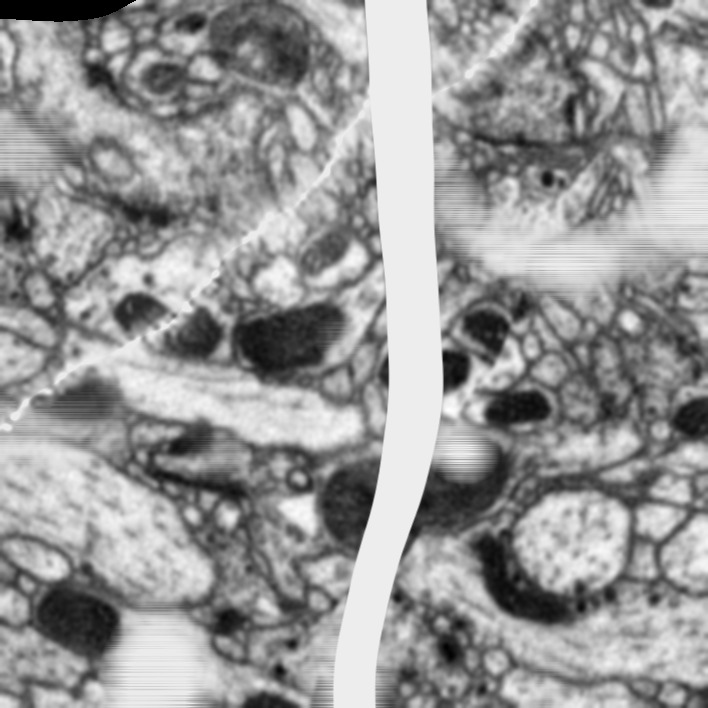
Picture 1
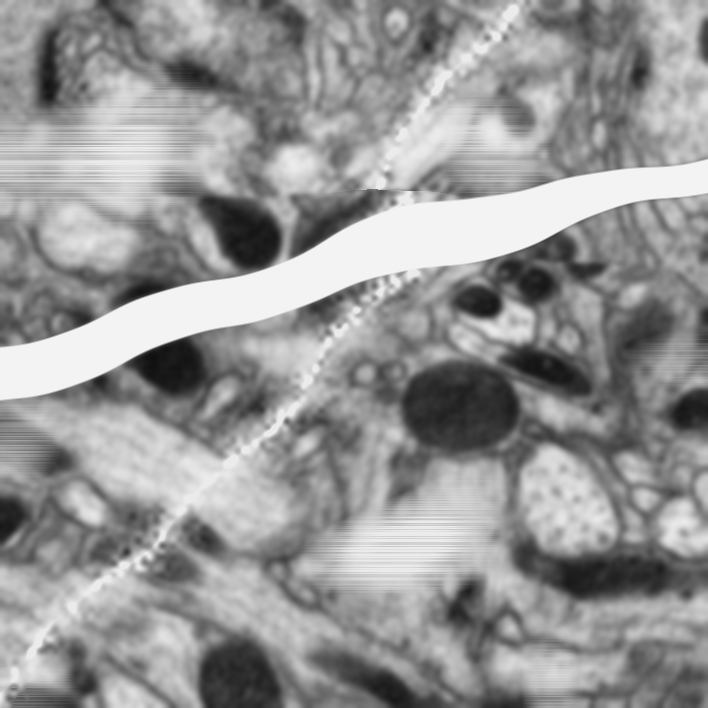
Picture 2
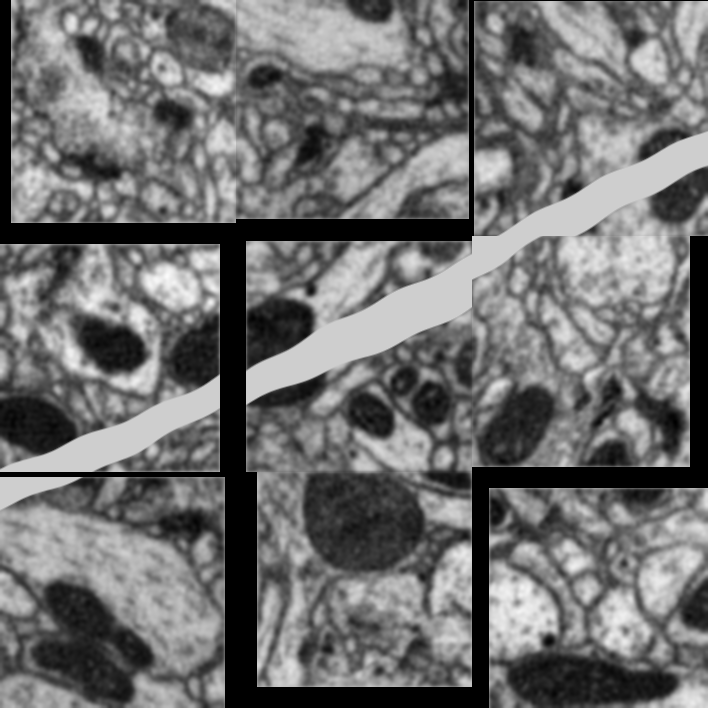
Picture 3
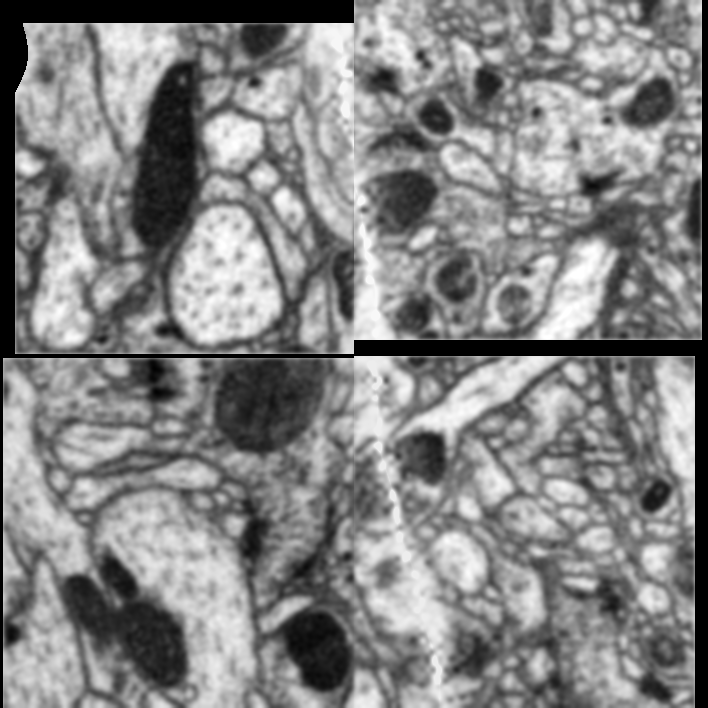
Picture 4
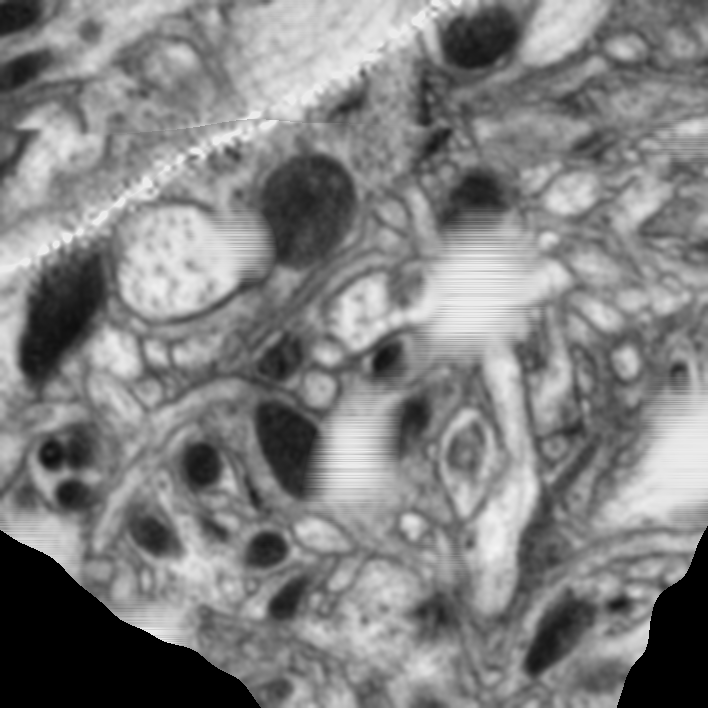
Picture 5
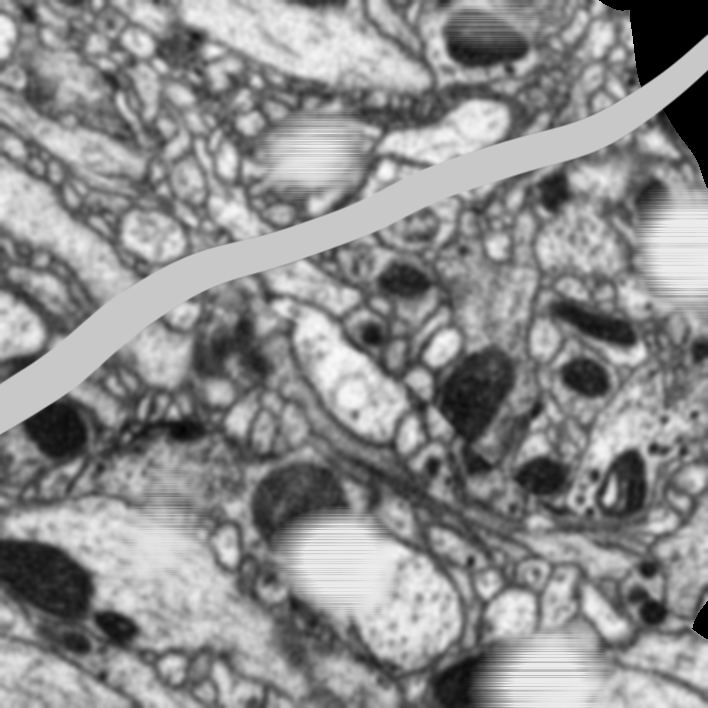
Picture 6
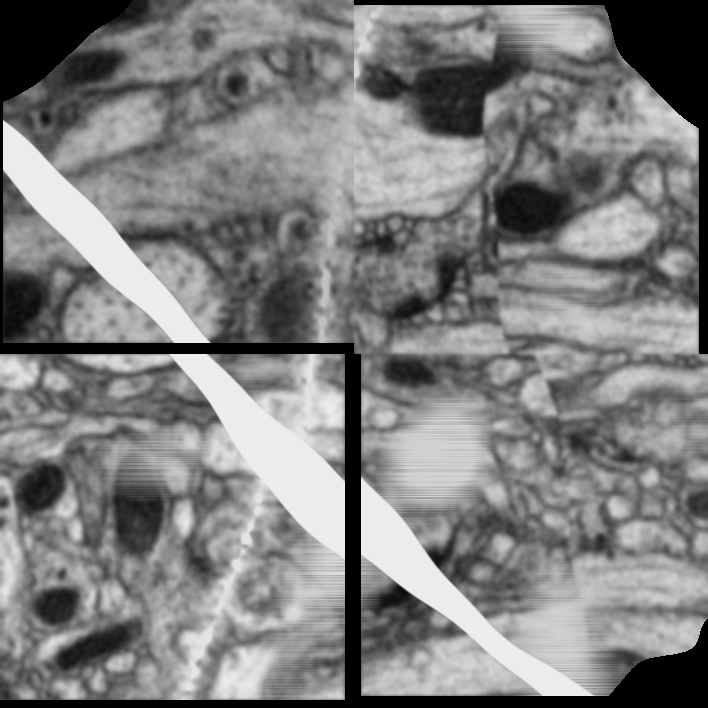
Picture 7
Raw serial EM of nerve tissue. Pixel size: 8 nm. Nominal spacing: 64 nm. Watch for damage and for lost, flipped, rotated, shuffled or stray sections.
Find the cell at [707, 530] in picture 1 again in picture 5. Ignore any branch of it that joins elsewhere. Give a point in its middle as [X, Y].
[112, 349]

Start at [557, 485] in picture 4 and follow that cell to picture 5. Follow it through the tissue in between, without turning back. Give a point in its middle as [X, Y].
[603, 317]

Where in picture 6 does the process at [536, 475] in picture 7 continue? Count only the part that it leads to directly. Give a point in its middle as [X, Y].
[181, 146]

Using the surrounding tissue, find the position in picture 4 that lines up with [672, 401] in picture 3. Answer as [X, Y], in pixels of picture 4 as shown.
[401, 77]

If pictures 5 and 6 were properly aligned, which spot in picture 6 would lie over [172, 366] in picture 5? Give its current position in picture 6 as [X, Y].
[495, 562]

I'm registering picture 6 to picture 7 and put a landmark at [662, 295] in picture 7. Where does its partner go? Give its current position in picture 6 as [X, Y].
[9, 241]

